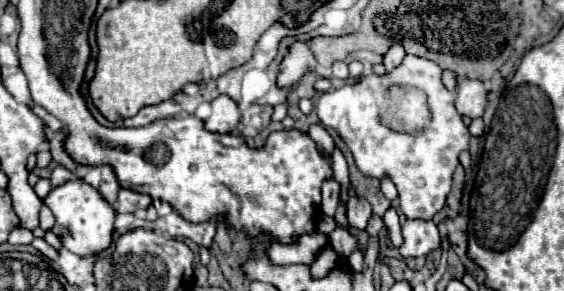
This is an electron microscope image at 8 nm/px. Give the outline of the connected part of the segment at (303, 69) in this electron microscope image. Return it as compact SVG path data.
M296 42L290 48L290 54L280 64L278 86L290 86L296 80L300 80L308 70L314 70L314 68L316 68L316 60L314 60L310 48L302 42Z

